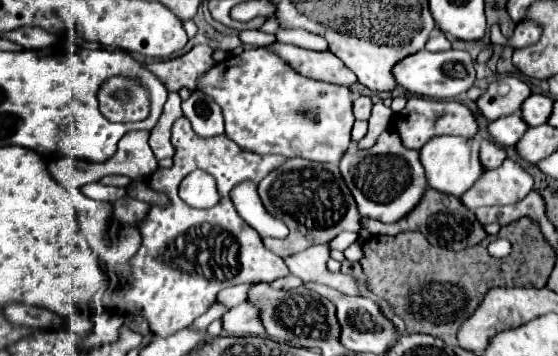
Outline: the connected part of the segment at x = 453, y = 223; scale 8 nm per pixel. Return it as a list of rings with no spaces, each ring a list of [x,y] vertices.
[[[433,188],[425,192],[421,204],[417,208],[413,208],[413,212],[409,212],[409,216],[405,216],[405,220],[399,220],[397,224],[383,224],[379,220],[363,218],[363,226],[371,234],[399,234],[399,232],[405,232],[405,230],[417,230],[417,232],[425,234],[429,244],[441,246],[441,248],[447,248],[447,250],[465,250],[465,248],[475,246],[475,244],[479,244],[481,240],[487,238],[487,232],[483,230],[481,222],[475,218],[475,214],[459,198],[437,192]]]

